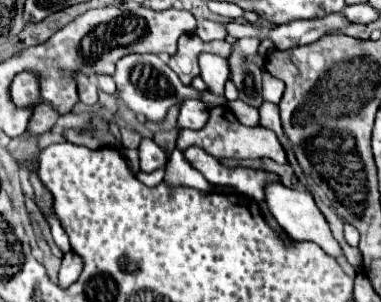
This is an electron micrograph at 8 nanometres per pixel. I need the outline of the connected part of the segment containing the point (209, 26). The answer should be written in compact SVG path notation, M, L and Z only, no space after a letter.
M198 21L198 27L196 27L196 35L202 39L202 41L214 41L214 39L226 39L228 31L222 23L214 23L214 21Z

